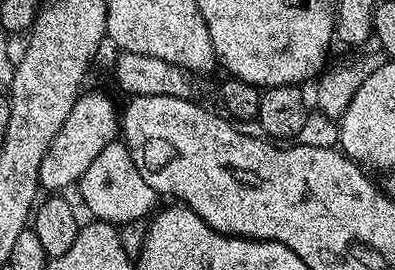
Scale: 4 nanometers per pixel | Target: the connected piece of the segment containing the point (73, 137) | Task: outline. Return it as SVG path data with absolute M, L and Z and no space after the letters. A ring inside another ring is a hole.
M82 92L78 96L75 107L71 107L63 127L51 139L51 147L47 155L43 155L43 163L39 163L39 185L42 190L65 191L68 185L76 186L88 169L93 168L95 158L103 152L112 141L119 137L119 105L101 93Z

